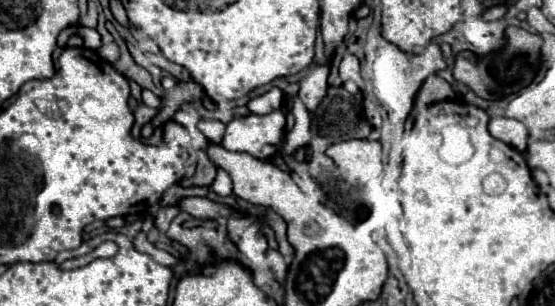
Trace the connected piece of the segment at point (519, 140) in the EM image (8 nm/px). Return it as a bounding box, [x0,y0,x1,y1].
[488,116,530,152]

